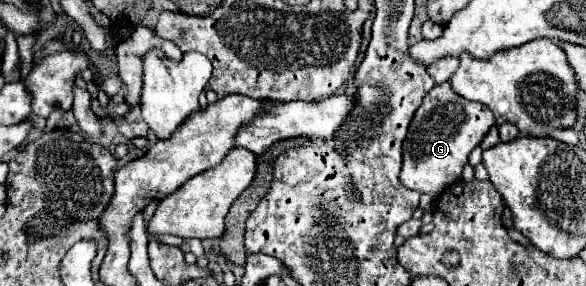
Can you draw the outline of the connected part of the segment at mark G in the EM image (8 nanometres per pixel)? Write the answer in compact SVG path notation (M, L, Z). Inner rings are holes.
M448 83L436 85L424 97L418 107L404 141L404 161L402 161L402 183L408 189L420 193L440 195L462 175L462 167L468 163L468 157L474 147L478 147L494 125L494 115L486 105L466 101L460 95L450 91Z

